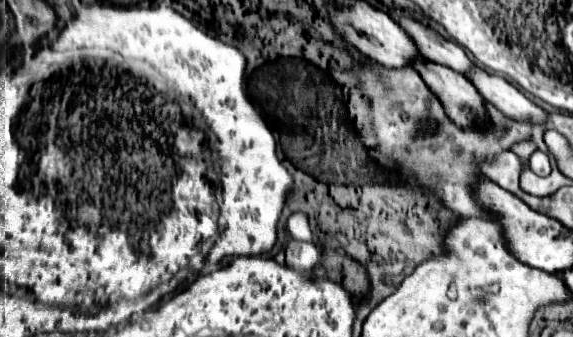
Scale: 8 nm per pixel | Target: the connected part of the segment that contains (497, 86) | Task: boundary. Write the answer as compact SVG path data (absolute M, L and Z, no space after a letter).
M471 66L469 72L465 72L465 78L475 84L477 92L481 92L483 98L493 102L505 116L513 120L527 120L527 122L543 122L547 112L539 106L535 106L529 98L525 98L515 86L511 86L505 78L497 74L489 74L479 66Z

